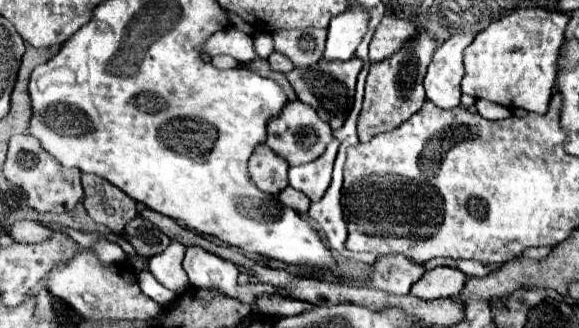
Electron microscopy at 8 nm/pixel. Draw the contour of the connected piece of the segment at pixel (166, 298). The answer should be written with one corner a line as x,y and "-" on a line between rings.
147,269
139,273
139,285
141,285
141,289
143,289
153,301
157,301
161,307
171,305
171,301
175,299
175,293
169,291
167,287
163,287

